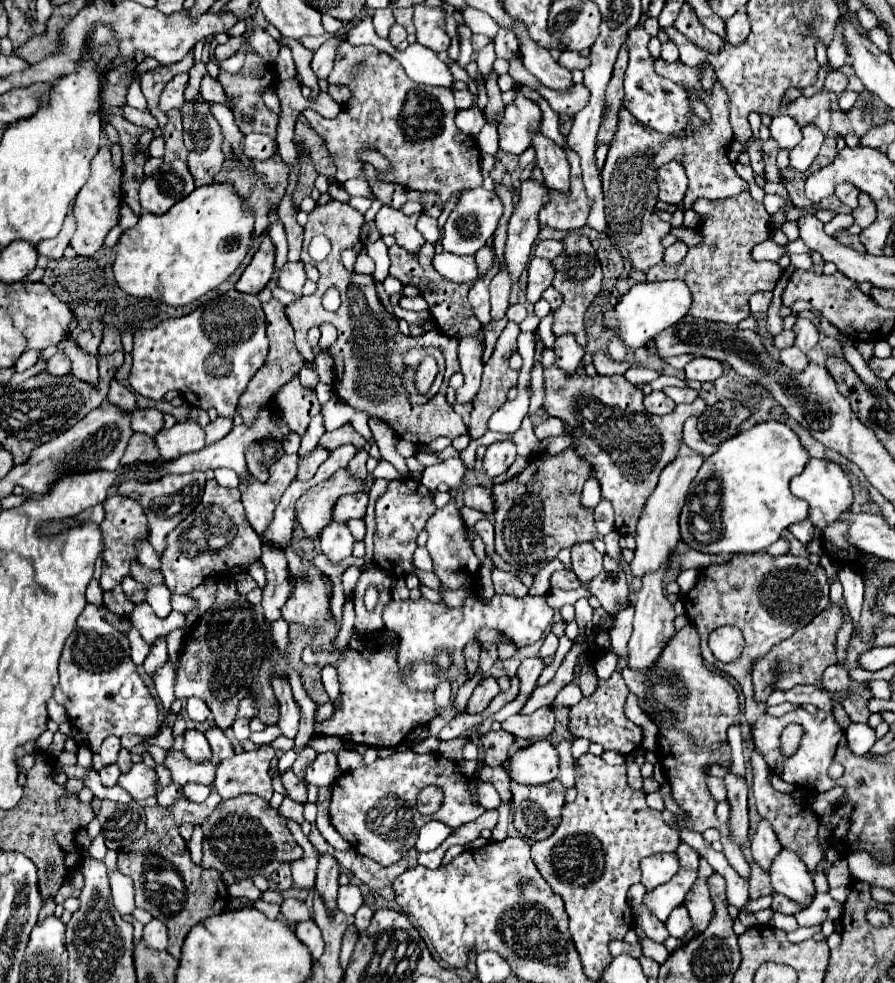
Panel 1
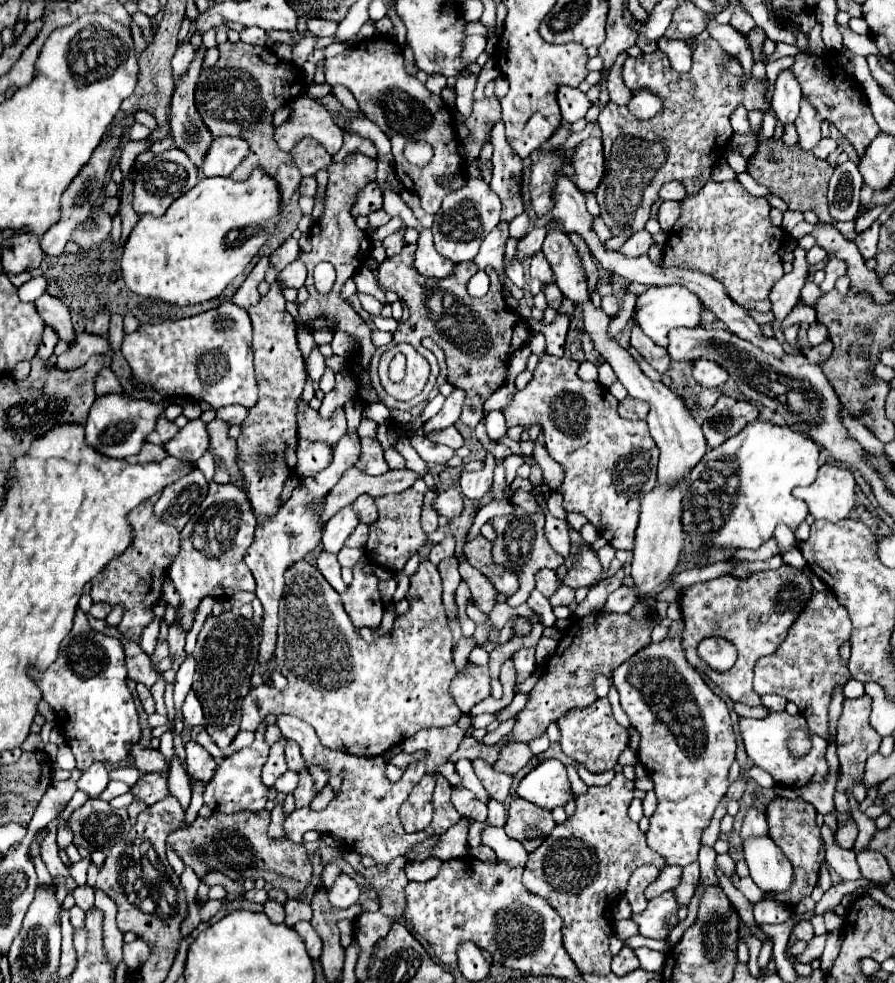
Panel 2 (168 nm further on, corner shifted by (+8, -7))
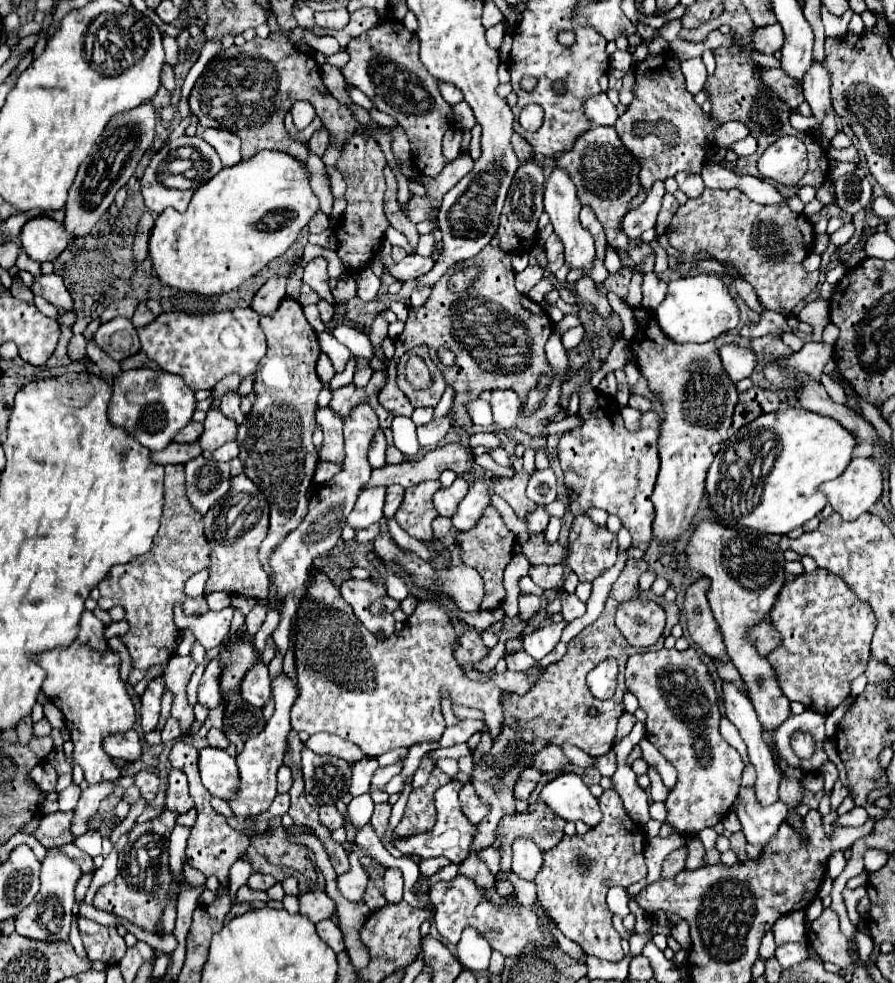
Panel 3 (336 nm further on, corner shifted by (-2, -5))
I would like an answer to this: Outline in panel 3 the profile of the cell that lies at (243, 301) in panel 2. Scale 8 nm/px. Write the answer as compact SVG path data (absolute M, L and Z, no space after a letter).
M274 275L256 291L252 299L252 309L258 311L260 315L268 315L280 305L284 295L286 295L286 277Z

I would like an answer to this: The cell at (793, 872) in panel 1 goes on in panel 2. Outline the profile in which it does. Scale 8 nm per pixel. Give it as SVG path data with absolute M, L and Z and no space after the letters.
M768 835L744 841L750 877L762 891L786 891L792 885L792 863Z

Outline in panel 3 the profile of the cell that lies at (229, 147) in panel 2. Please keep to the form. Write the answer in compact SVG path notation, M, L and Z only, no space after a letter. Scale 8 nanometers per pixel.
M204 129L202 139L216 149L224 167L234 167L242 161L242 157L240 157L240 139L234 137L234 133L222 131L222 129Z

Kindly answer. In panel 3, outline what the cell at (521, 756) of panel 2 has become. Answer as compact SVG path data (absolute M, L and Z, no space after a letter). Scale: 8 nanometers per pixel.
M546 745L542 751L534 755L532 767L542 773L548 773L548 771L556 771L564 763L568 763L568 759L562 755L562 749L558 745Z

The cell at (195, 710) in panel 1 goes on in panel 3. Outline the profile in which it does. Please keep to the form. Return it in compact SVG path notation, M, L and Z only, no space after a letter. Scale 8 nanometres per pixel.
M214 657L208 663L208 667L206 667L204 675L202 675L200 687L198 687L198 703L204 705L206 709L214 709L222 701L220 687L218 687L218 677L220 677L220 659Z

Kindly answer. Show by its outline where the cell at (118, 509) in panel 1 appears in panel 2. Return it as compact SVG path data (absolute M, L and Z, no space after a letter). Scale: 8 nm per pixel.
M142 503L128 515L130 525L134 527L134 543L92 581L90 591L94 603L106 601L112 607L124 605L124 615L118 631L136 643L140 641L140 631L144 631L144 627L156 617L152 607L160 601L166 571L180 551L180 531L176 527L168 527L168 523L162 519L156 519L152 507L154 503Z

